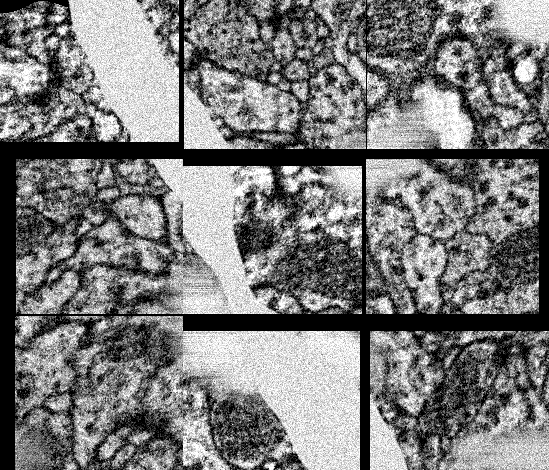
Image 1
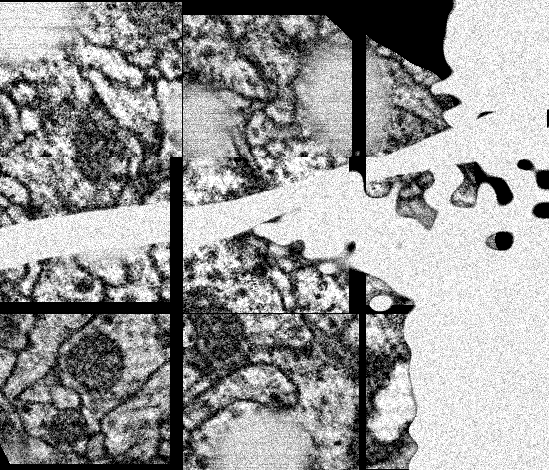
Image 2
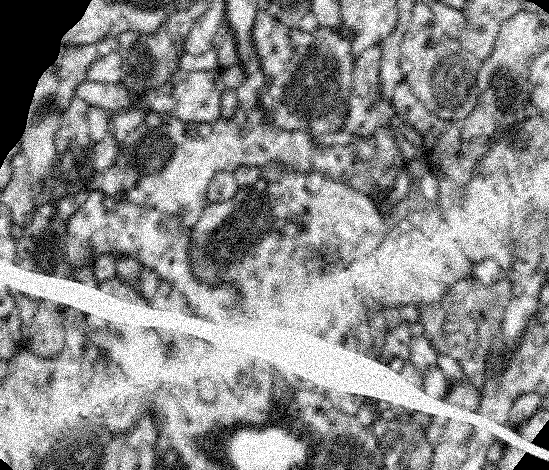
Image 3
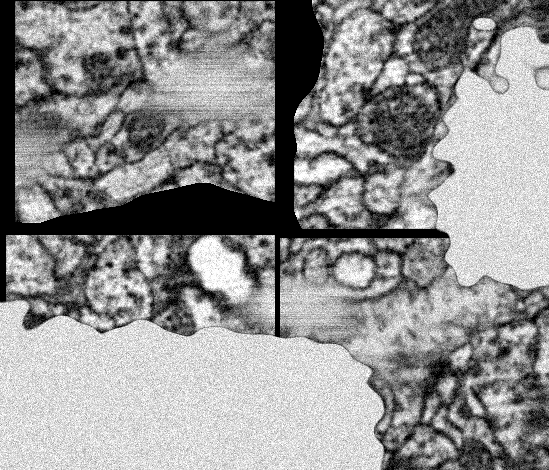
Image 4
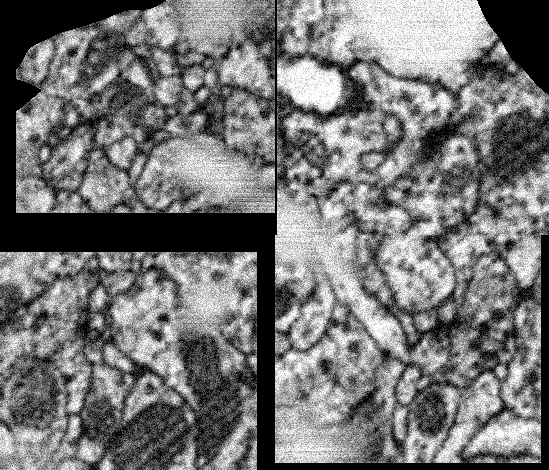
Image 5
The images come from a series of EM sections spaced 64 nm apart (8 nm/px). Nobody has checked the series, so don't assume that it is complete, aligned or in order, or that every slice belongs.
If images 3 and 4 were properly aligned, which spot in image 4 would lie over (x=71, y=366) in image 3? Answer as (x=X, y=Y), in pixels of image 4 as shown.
(x=266, y=8)

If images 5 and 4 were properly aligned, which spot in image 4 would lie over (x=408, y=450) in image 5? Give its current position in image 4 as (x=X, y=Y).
(x=110, y=149)

